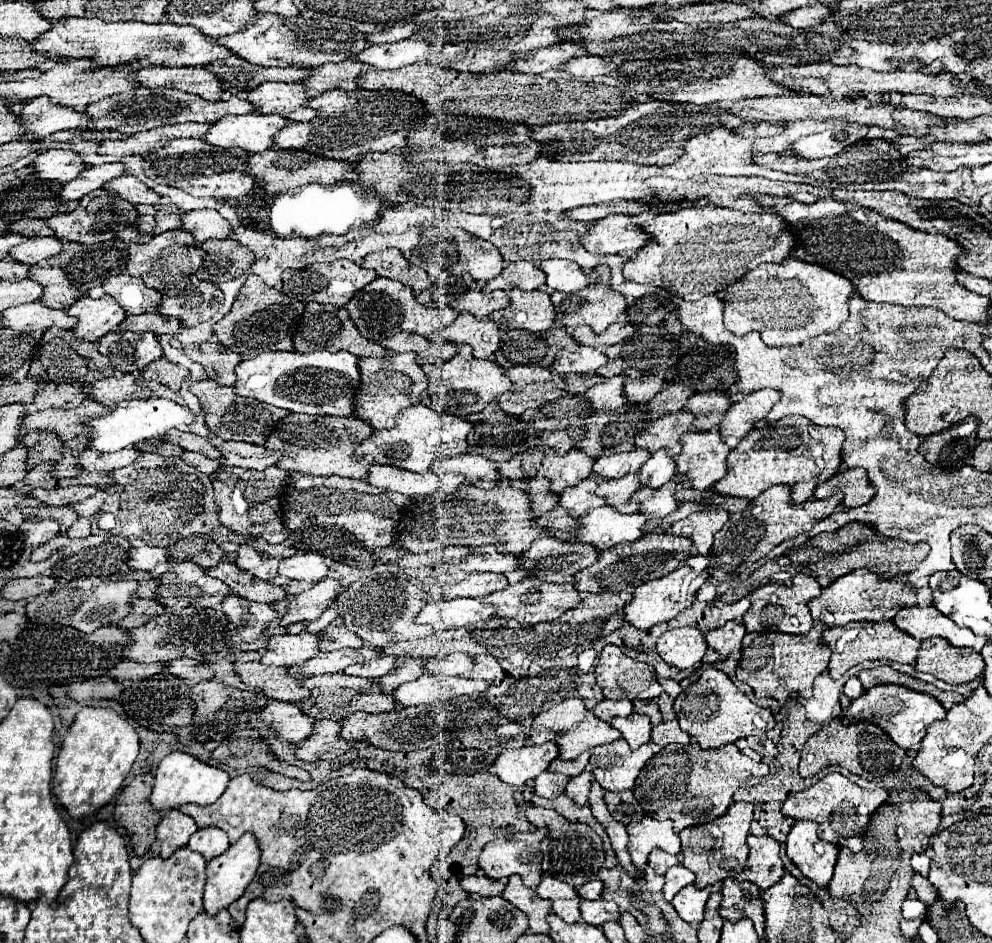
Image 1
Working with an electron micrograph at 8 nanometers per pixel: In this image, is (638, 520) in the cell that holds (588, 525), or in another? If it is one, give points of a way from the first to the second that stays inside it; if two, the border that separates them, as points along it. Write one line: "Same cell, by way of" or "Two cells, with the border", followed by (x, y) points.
Same cell, by way of (613, 524)

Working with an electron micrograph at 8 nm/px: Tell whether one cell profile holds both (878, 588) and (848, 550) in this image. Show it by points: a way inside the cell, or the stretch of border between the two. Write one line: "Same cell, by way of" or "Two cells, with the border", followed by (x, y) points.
Two cells, with the border (822, 589), (833, 584), (837, 578), (841, 578), (841, 576), (845, 576), (845, 574), (858, 569), (870, 570), (884, 579), (892, 578)

